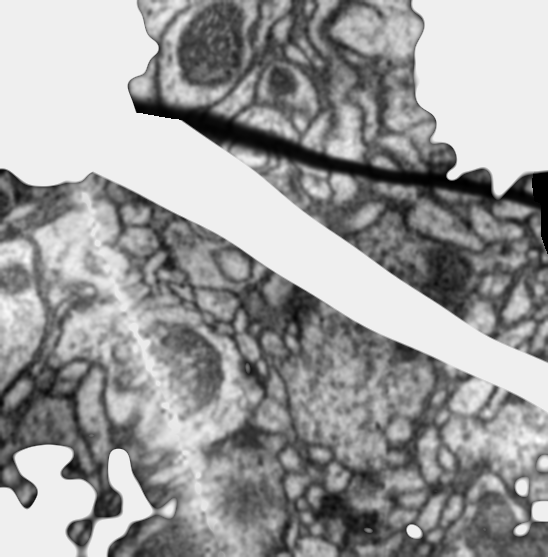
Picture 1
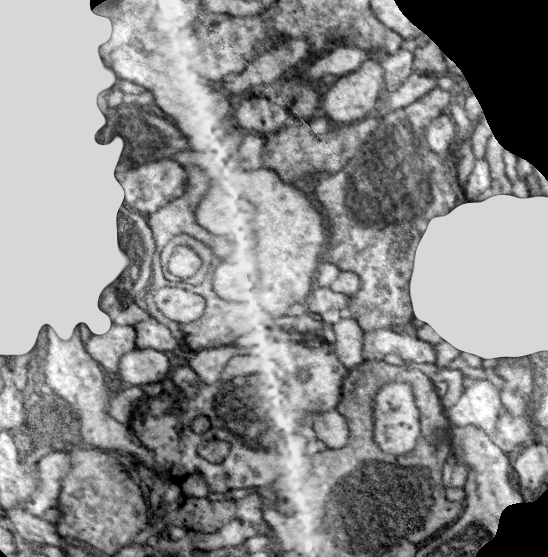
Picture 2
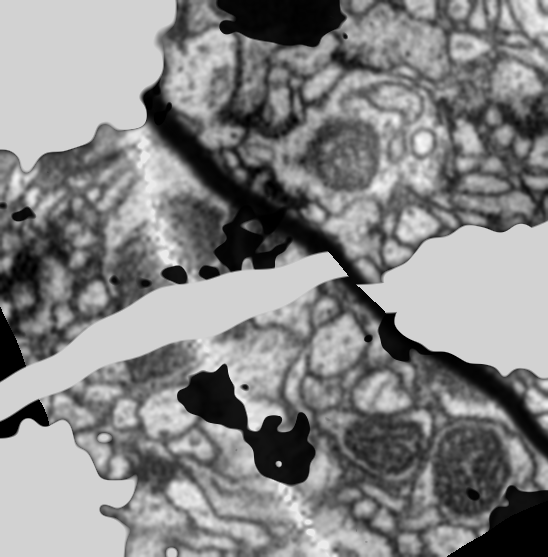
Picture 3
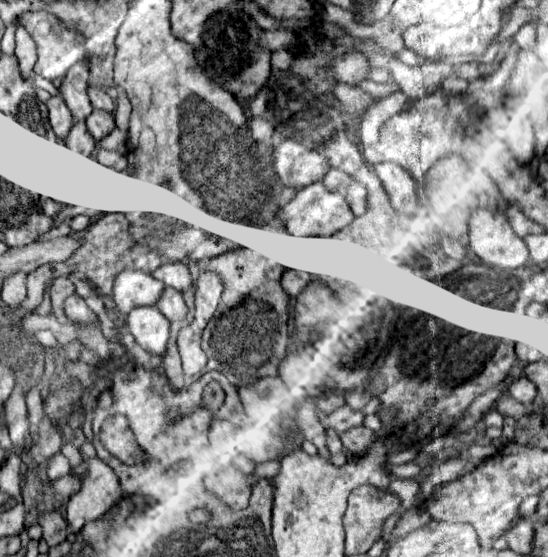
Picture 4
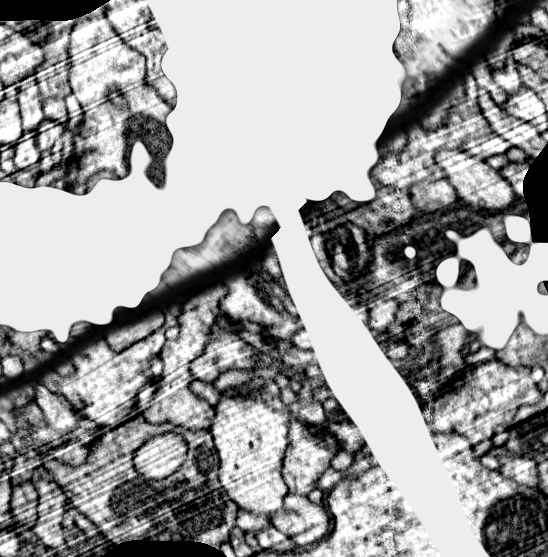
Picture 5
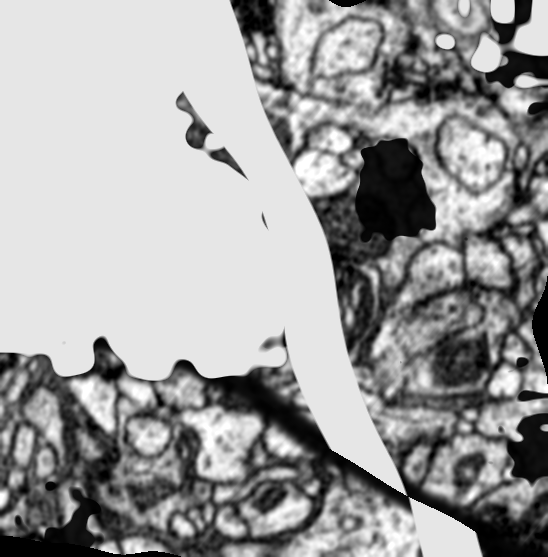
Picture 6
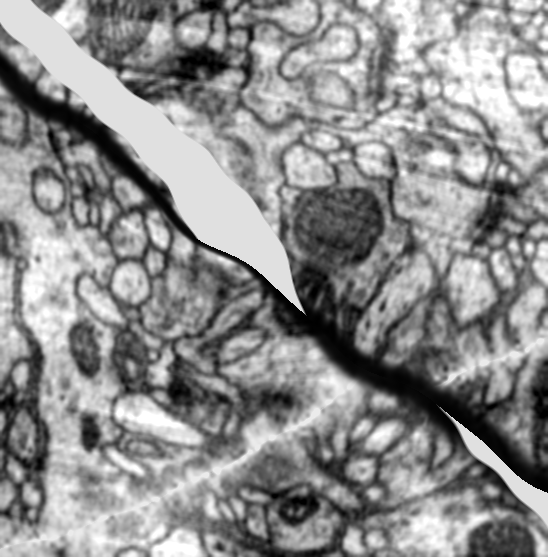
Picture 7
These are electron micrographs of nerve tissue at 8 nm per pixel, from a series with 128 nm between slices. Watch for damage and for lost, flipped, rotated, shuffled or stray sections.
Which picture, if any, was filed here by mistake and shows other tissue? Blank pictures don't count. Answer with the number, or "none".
none

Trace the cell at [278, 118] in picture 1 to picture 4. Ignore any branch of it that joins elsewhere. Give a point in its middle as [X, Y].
[298, 168]

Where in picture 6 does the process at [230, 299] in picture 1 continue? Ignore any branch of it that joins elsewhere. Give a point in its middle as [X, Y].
[185, 384]

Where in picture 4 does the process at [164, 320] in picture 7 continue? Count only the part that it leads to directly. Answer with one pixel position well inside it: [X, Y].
[247, 339]

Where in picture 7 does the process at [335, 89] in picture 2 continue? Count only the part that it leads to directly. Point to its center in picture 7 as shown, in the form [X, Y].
[468, 282]

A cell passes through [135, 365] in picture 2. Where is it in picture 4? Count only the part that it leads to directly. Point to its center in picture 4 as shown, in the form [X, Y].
[150, 331]

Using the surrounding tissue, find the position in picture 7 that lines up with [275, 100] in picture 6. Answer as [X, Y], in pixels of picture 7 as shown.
[255, 102]

